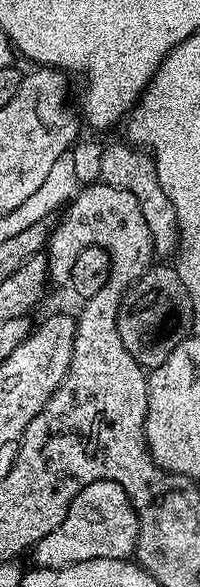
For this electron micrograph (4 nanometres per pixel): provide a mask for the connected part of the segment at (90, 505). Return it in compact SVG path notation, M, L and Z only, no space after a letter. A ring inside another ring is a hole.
M100 479L74 494L63 521L32 548L37 567L59 569L92 559L129 559L137 550L137 514L123 489L115 481Z

